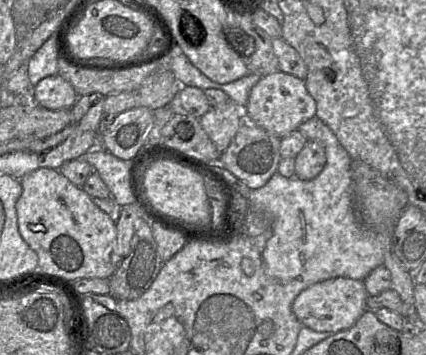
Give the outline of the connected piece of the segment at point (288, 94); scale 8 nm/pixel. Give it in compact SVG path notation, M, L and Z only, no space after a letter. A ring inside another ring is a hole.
M278 71L262 77L251 89L244 113L257 126L276 137L283 138L316 116L316 102L308 93L303 80Z

